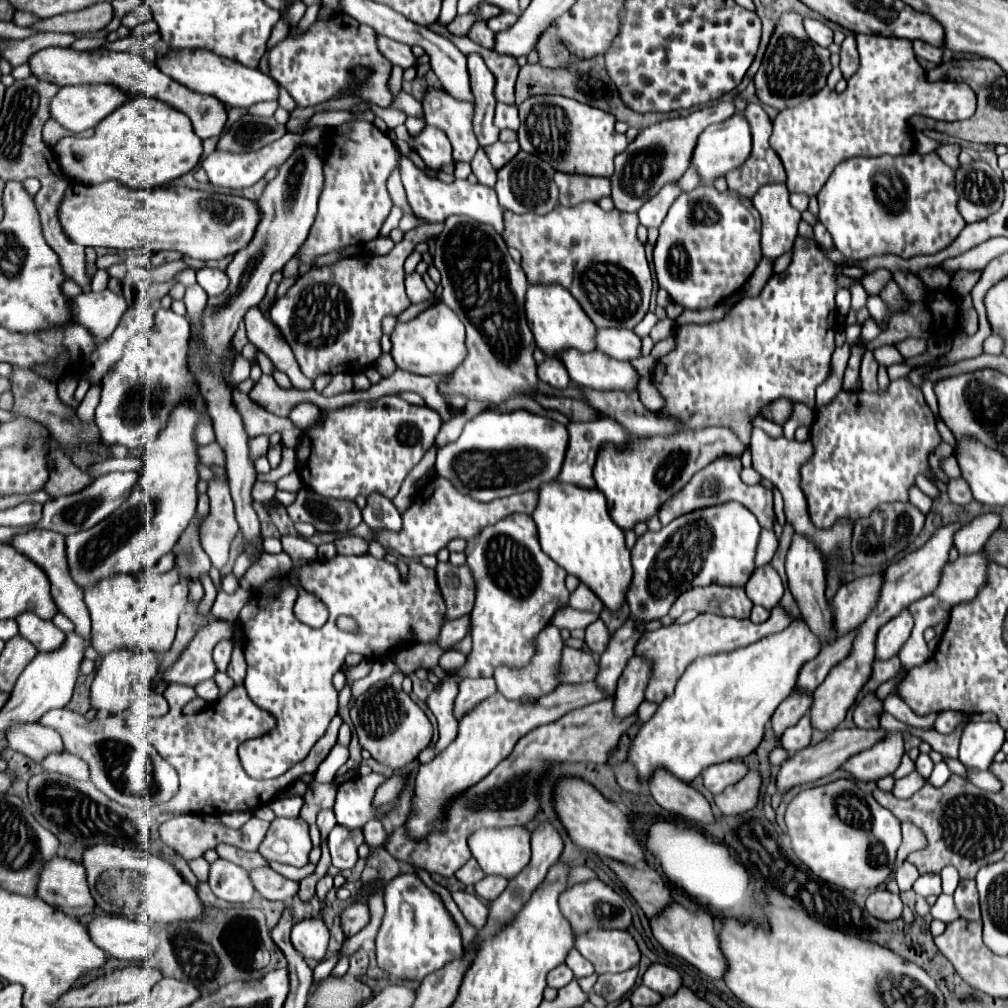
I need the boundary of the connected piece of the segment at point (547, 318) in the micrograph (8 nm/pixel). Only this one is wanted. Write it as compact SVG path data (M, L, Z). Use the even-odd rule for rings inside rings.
M530 284L526 290L526 320L534 334L536 346L546 356L558 356L568 348L576 348L580 352L596 350L596 326L588 320L586 312L576 304L572 294L560 284Z

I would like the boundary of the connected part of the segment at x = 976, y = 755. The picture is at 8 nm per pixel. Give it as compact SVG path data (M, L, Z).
M968 722L960 740L958 760L966 768L988 770L994 754L1004 742L1004 728L998 722Z

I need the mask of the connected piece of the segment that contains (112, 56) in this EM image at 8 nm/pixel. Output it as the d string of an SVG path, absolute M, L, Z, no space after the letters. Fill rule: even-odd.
M50 46L50 48L38 50L36 54L32 54L30 60L28 60L28 66L30 66L30 72L36 78L58 84L58 86L108 82L108 84L114 84L114 86L122 88L128 96L138 96L138 94L154 96L154 98L170 104L172 108L188 114L188 118L192 120L194 132L202 140L206 140L210 136L218 136L222 132L222 126L226 124L226 110L224 110L224 104L220 100L216 100L214 96L204 96L204 94L188 90L186 86L182 86L176 80L168 78L164 72L158 70L158 66L152 60L148 60L140 54L112 52L112 50L78 52L78 50L72 50L72 48Z

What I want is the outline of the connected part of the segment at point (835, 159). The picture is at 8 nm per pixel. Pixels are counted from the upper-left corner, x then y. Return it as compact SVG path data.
M858 34L858 52L860 52L860 70L848 80L848 88L844 92L830 92L822 88L816 96L808 98L796 108L782 110L774 120L774 132L770 138L770 146L780 156L788 180L786 186L790 192L806 192L814 196L820 192L824 182L830 178L832 170L846 158L854 156L880 156L880 154L908 154L914 148L914 134L908 126L910 116L922 114L934 120L966 120L976 110L976 94L964 82L928 82L922 66L916 62L912 52L912 42L902 38L884 38L884 36L866 36Z

